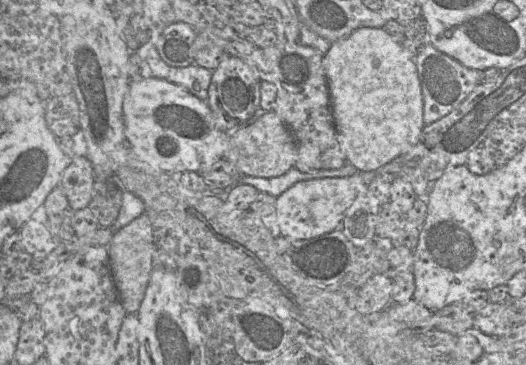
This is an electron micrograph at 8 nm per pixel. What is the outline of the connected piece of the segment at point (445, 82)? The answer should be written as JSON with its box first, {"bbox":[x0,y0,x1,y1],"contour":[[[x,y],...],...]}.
{"bbox":[414,43,481,124],"contour":[[[431,43],[414,57],[423,96],[423,121],[431,124],[449,114],[474,90],[481,82],[481,72],[468,68],[454,58],[442,53]]]}

